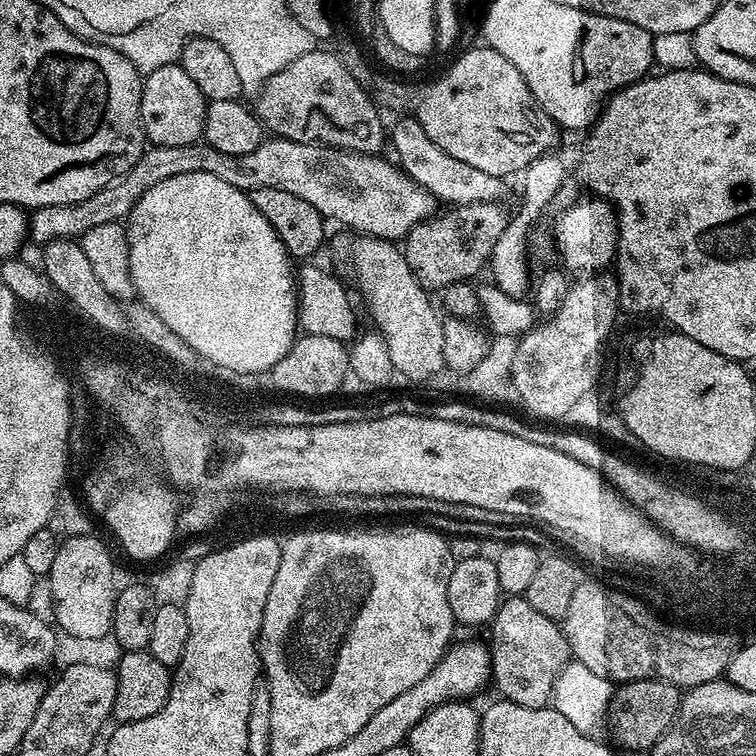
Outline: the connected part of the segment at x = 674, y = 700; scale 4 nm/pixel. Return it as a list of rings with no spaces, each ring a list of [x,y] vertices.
[[[629,680],[621,683],[613,691],[606,713],[606,729],[612,735],[611,743],[647,753],[676,721],[681,699],[681,689],[674,684],[667,684],[665,680]]]

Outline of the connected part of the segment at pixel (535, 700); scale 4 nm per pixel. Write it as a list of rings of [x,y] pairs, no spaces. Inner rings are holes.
[[[510,596],[501,603],[490,621],[492,640],[491,683],[496,684],[499,695],[518,706],[531,708],[549,707],[554,682],[558,674],[570,662],[568,639],[564,637],[563,627],[557,621],[538,614],[534,606],[523,596]]]

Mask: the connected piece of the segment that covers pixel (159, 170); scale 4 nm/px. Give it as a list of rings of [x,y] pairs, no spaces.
[[[265,138],[250,154],[241,156],[227,156],[220,150],[214,150],[209,144],[197,142],[190,146],[158,146],[153,144],[145,147],[143,154],[130,166],[126,174],[116,180],[111,180],[98,194],[90,194],[90,198],[82,198],[77,204],[63,204],[62,206],[42,206],[35,209],[28,216],[29,241],[45,246],[58,239],[70,240],[86,234],[86,230],[94,226],[102,226],[106,222],[123,221],[132,213],[132,208],[142,198],[150,186],[158,186],[158,182],[166,182],[166,178],[174,178],[177,174],[214,174],[214,178],[222,178],[230,182],[230,186],[238,186],[243,192],[251,194],[256,188],[273,188],[274,190],[290,190],[290,194],[298,194],[314,210],[323,214],[325,221],[337,220],[340,224],[352,228],[353,233],[366,236],[376,236],[379,240],[403,241],[414,226],[420,221],[429,220],[438,212],[438,202],[418,182],[414,182],[404,173],[404,169],[397,166],[391,159],[383,160],[380,154],[365,154],[362,152],[347,152],[341,148],[327,148],[325,144],[303,144],[293,140],[279,138]]]

